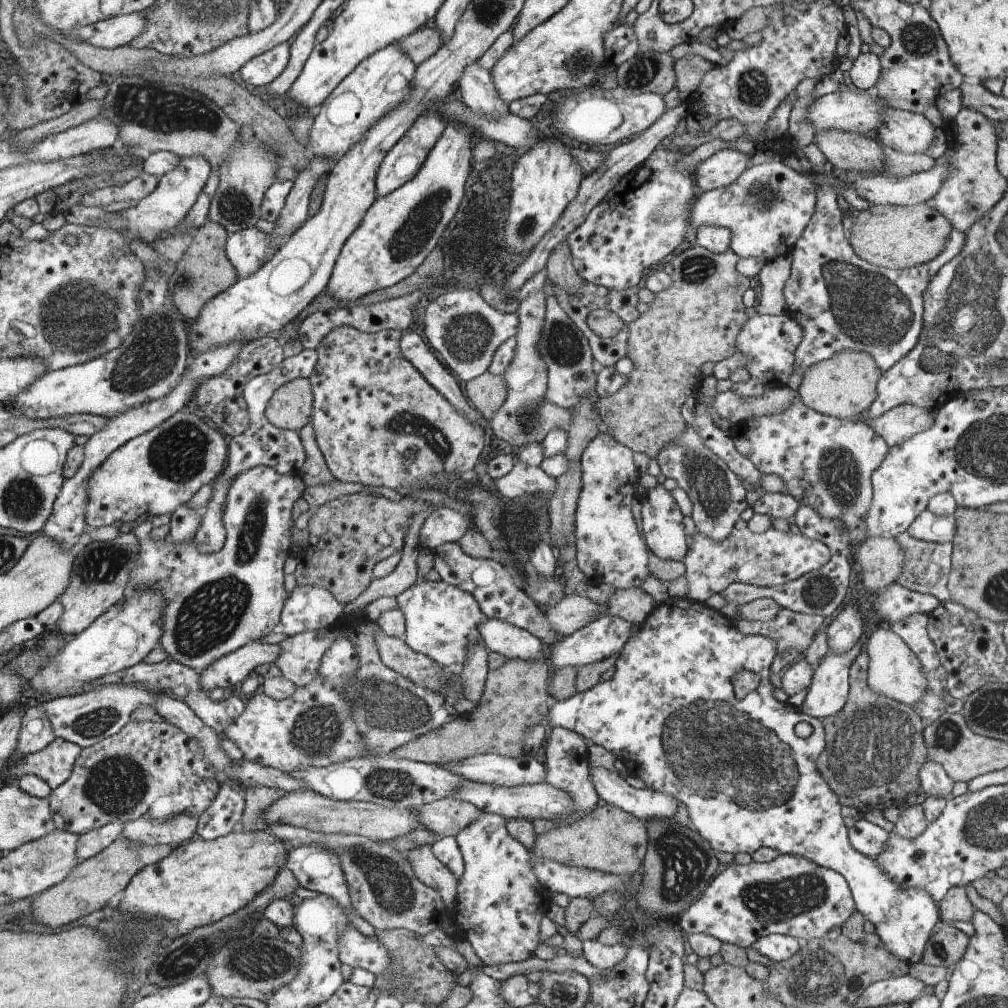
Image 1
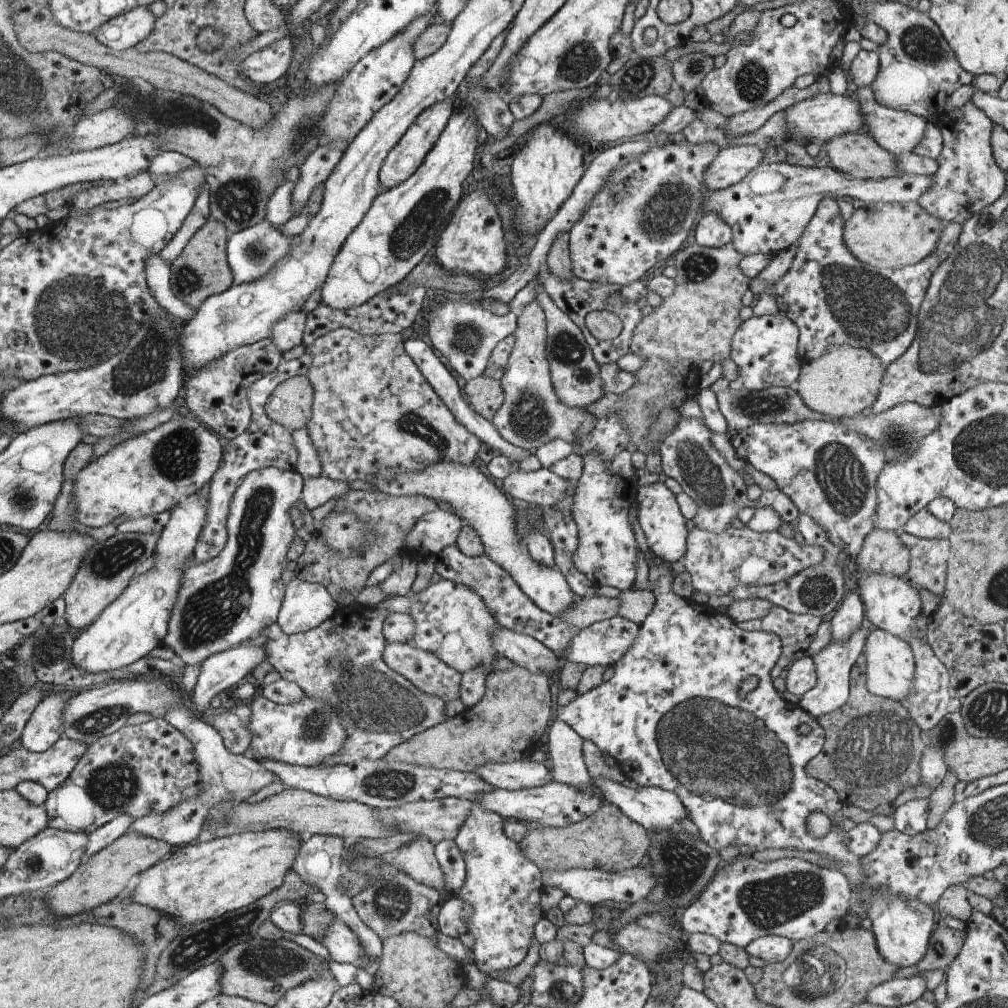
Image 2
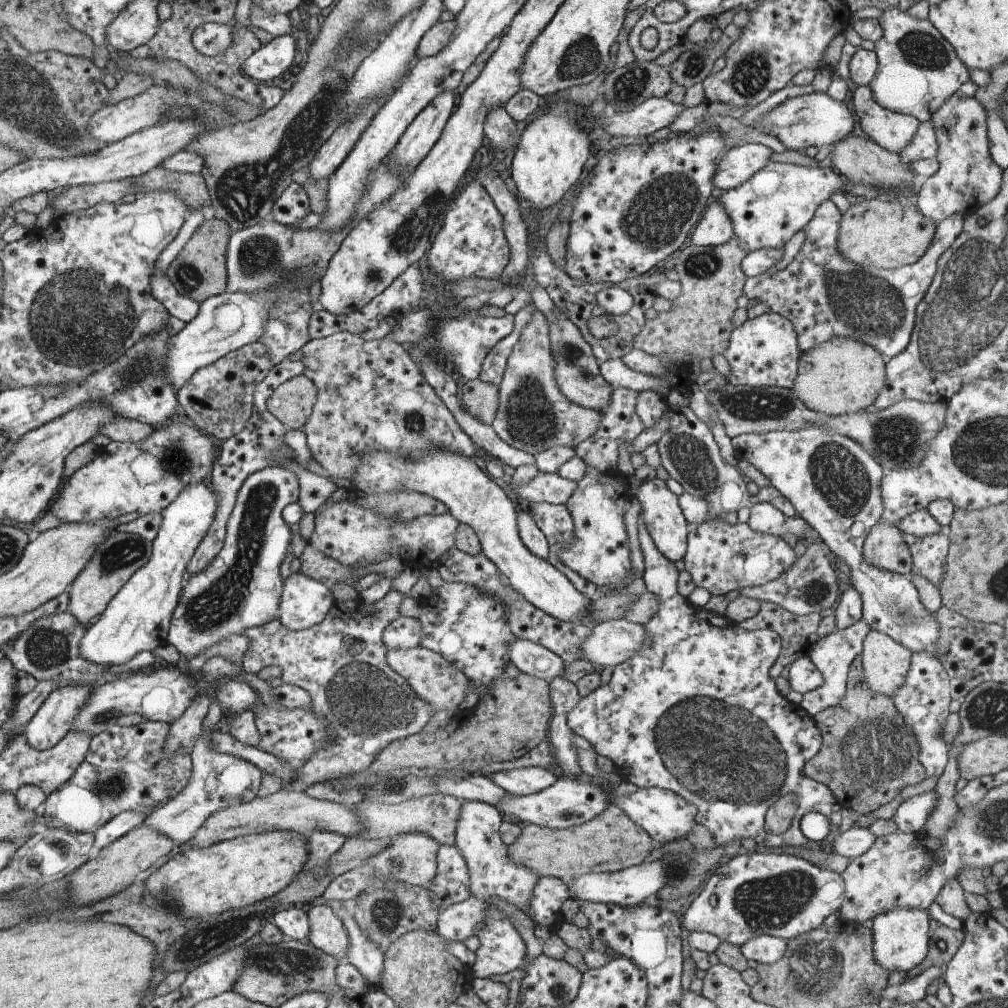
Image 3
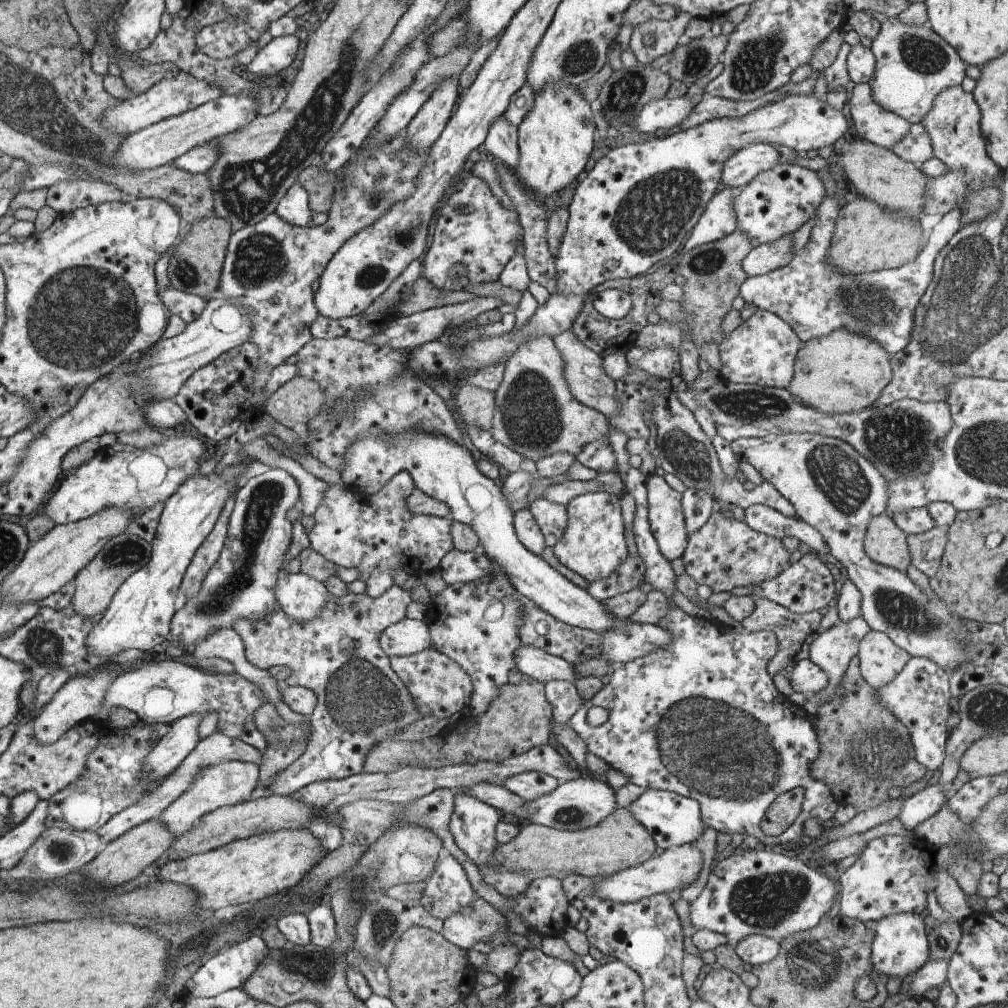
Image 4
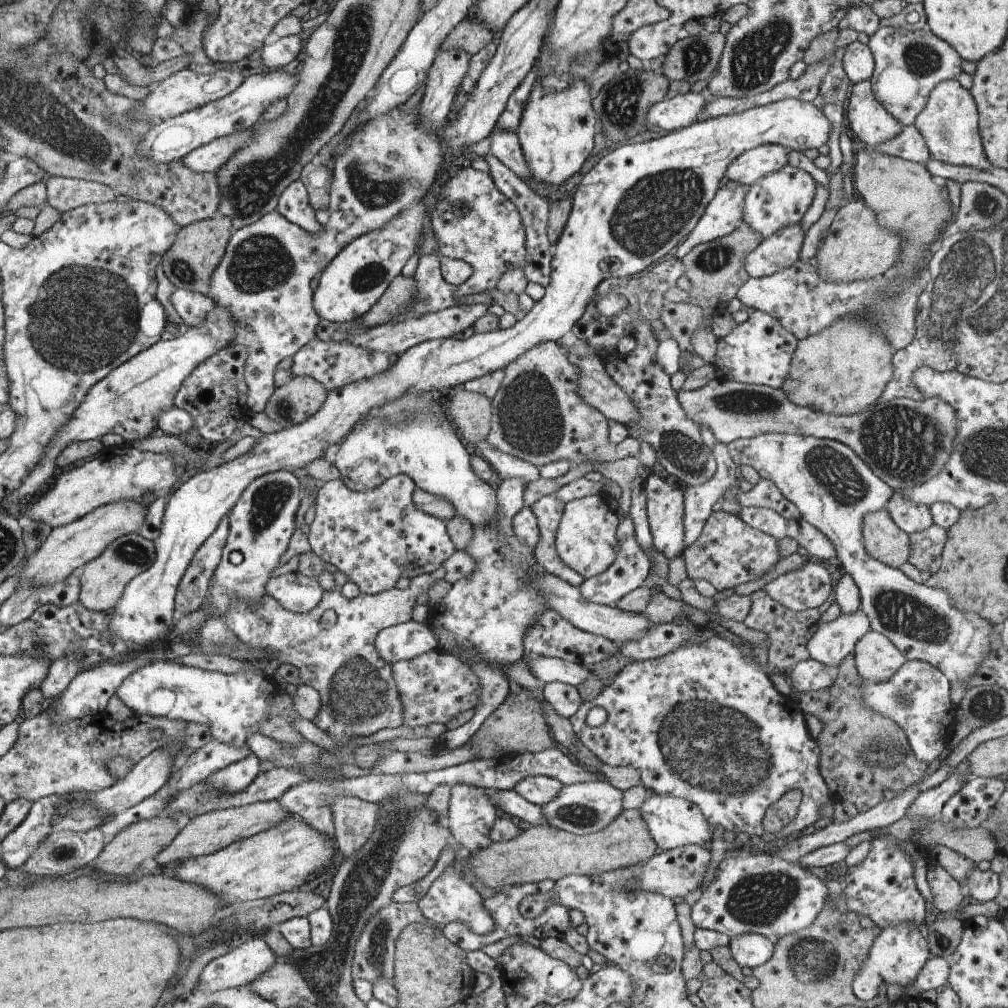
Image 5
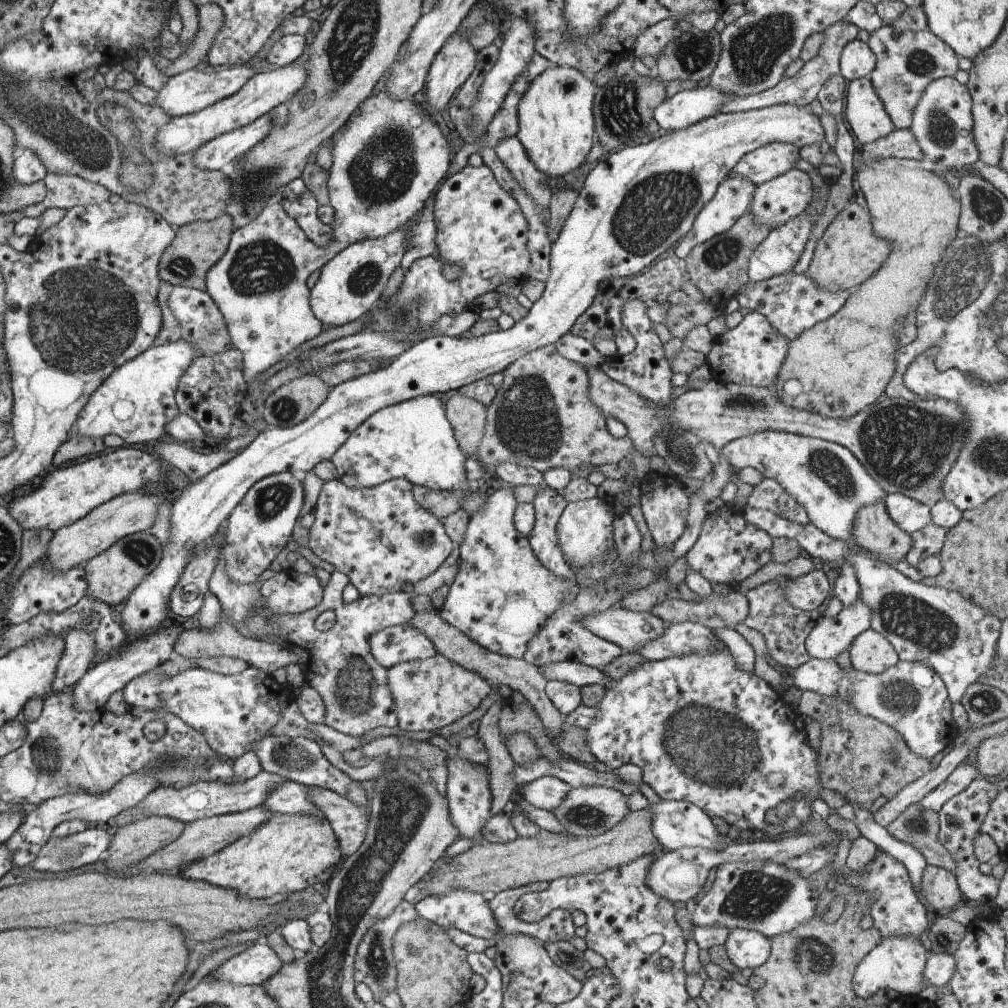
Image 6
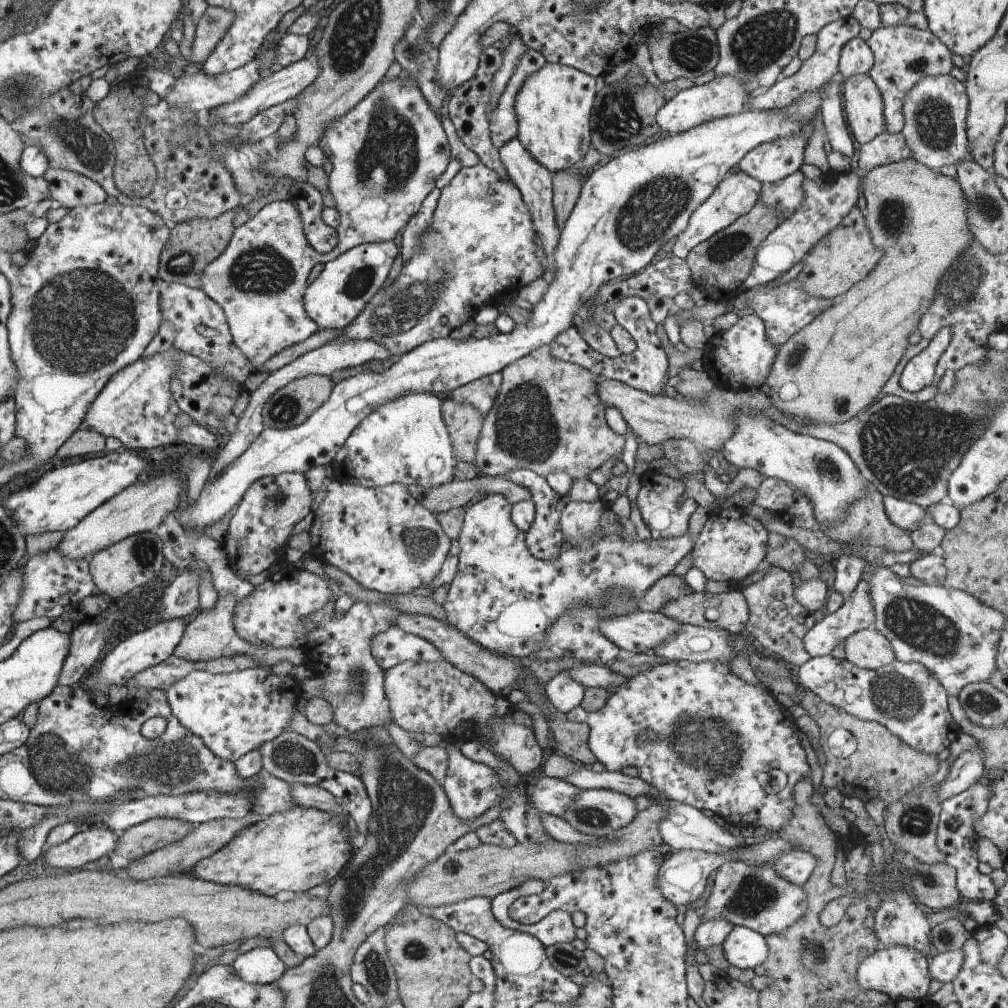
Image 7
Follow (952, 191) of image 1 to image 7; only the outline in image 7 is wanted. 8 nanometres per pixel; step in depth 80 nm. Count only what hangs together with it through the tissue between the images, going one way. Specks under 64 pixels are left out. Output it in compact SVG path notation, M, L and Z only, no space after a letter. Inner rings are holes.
M950 74L921 78L906 94L902 107L905 123L901 133L911 150L910 158L934 171L962 159L972 159L966 134L968 105L965 84Z

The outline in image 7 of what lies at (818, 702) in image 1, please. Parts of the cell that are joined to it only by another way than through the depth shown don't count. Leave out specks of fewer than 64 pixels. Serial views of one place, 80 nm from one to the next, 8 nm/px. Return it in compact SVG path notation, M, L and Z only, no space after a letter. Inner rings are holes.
M861 578L842 606L804 635L804 648L811 657L830 655L838 642L844 642L851 634L872 627L874 621L875 610L869 595L869 584Z

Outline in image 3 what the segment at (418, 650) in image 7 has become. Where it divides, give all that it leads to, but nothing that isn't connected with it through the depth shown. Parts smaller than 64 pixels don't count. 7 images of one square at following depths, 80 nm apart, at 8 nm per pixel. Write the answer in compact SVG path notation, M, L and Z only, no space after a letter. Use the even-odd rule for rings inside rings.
M400 616L384 630L387 650L408 650L421 646L423 626L420 619Z

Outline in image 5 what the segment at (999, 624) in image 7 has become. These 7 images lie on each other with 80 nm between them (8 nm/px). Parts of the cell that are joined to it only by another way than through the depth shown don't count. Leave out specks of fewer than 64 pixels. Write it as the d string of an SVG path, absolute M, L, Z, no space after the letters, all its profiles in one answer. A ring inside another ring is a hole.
M764 433L749 439L738 439L727 444L728 452L732 457L732 460L737 464L738 468L742 465L750 465L762 479L771 480L780 490L781 494L784 495L790 502L793 502L798 508L800 514L806 519L812 526L815 526L825 534L832 542L836 551L835 562L839 565L843 572L850 574L854 579L856 586L859 588L861 596L861 609L871 624L873 631L879 632L889 638L896 648L905 656L906 661L912 659L918 659L920 661L926 661L930 663L934 668L937 668L946 678L949 680L951 686L951 701L958 707L962 697L965 695L967 688L967 680L972 678L978 666L982 664L982 660L988 658L988 654L993 650L993 643L996 640L996 634L1001 630L999 624L991 623L988 619L982 618L978 613L974 611L961 611L954 606L954 603L950 600L950 595L946 594L945 590L938 590L934 587L928 587L924 583L917 583L914 579L908 578L902 570L898 567L891 567L890 565L884 564L882 561L875 559L872 555L868 554L863 543L863 534L861 533L863 520L866 514L880 510L884 508L885 504L890 500L893 495L893 488L890 488L878 475L874 474L873 470L849 447L841 442L832 439L819 439L812 435L791 435L788 433Z

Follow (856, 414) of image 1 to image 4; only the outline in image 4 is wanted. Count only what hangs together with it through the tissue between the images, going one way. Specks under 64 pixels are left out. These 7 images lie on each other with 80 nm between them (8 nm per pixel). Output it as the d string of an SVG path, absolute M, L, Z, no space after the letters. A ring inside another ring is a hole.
M840 327L822 338L813 338L801 345L798 351L793 379L788 389L794 398L807 407L825 414L851 413L870 406L877 406L877 400L893 377L891 355L874 339L847 328Z

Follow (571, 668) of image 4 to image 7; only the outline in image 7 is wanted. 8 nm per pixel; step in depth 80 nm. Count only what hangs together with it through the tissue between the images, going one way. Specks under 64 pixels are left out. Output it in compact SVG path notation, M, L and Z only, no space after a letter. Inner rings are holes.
M594 664L578 666L572 670L566 670L566 672L576 680L576 682L583 684L586 688L596 687L599 689L608 688L608 690L612 690L612 688L618 688L628 680L627 677L615 673L608 664L606 664L606 666Z

